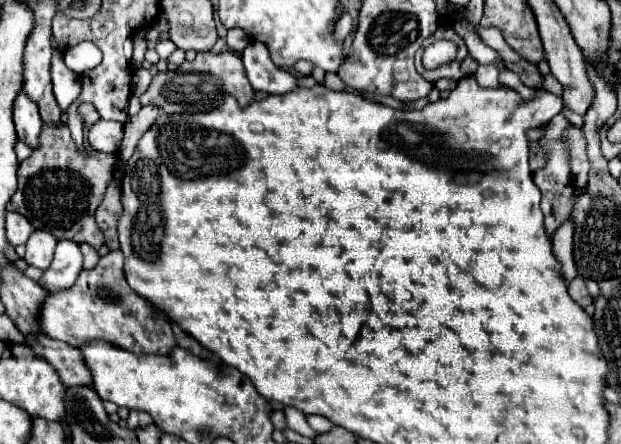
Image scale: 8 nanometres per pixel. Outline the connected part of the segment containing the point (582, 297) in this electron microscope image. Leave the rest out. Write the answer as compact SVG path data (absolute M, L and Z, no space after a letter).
M577 276L577 278L573 278L573 282L569 282L569 294L571 294L571 298L577 302L577 304L581 304L583 308L585 306L589 306L591 302L593 302L593 298L589 296L589 292L587 292L587 286L585 286L585 280L581 278L581 276Z

